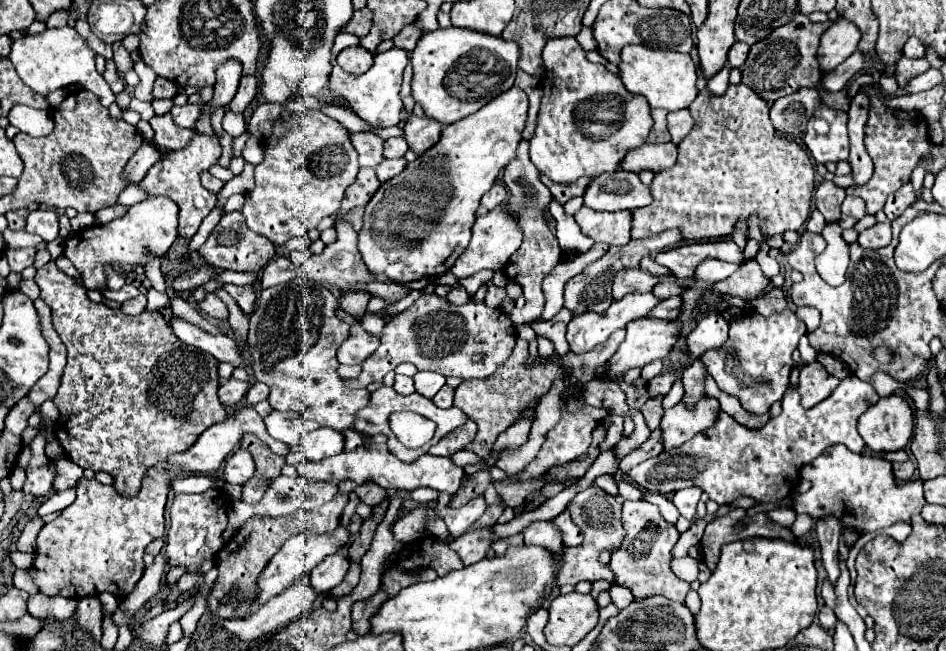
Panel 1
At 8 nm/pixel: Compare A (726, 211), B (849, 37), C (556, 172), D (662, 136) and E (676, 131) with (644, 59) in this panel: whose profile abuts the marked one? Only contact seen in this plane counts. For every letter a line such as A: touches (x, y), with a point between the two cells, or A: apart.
A: touches (693, 99)
B: apart
C: touches (632, 92)
D: touches (661, 108)
E: touches (678, 110)

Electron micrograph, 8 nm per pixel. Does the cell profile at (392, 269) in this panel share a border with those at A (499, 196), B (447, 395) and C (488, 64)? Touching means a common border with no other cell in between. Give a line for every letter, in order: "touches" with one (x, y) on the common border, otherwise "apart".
A: touches (487, 191)
B: apart
C: touches (479, 109)

